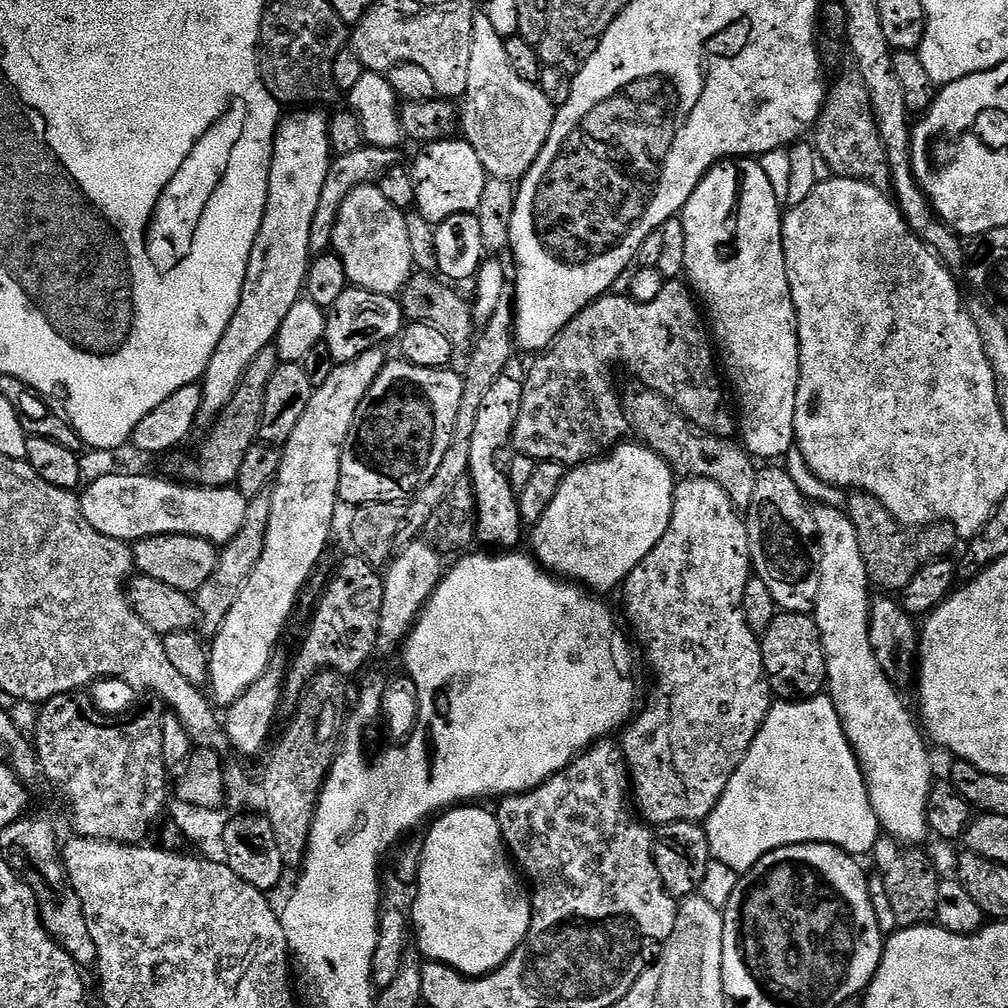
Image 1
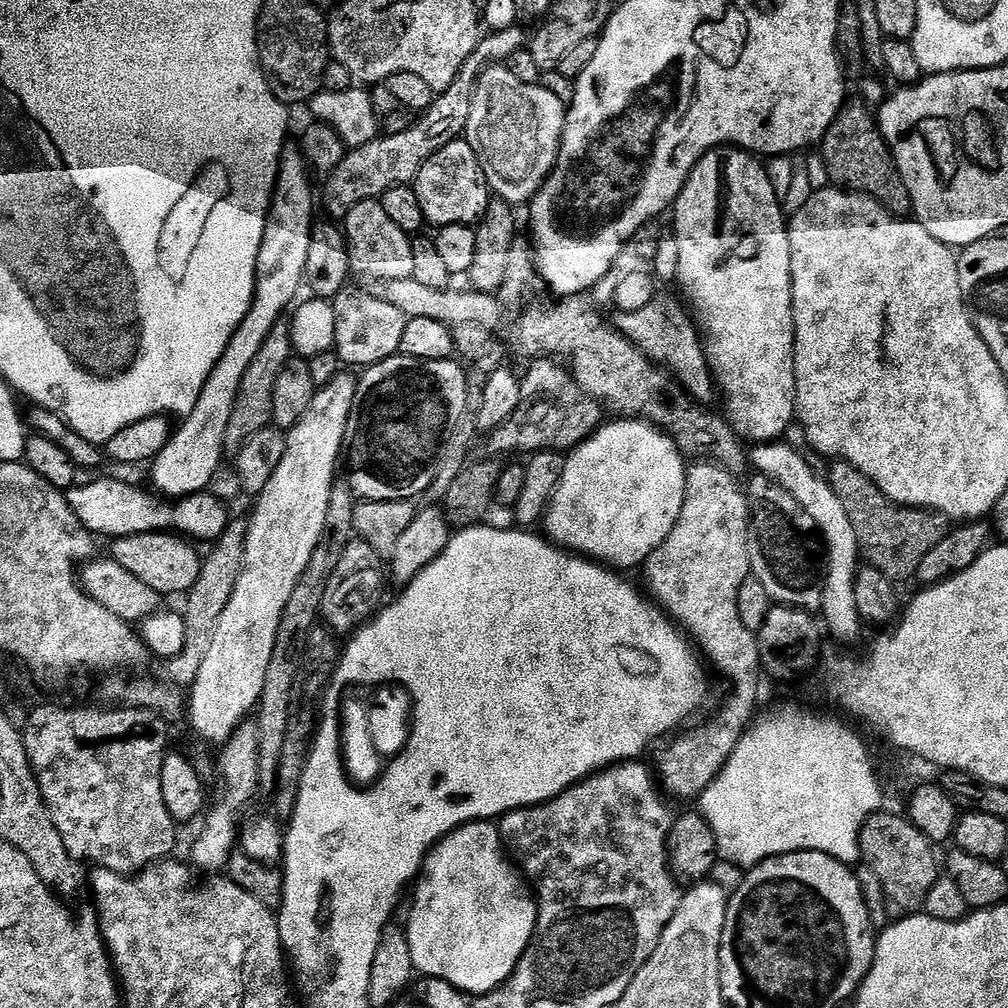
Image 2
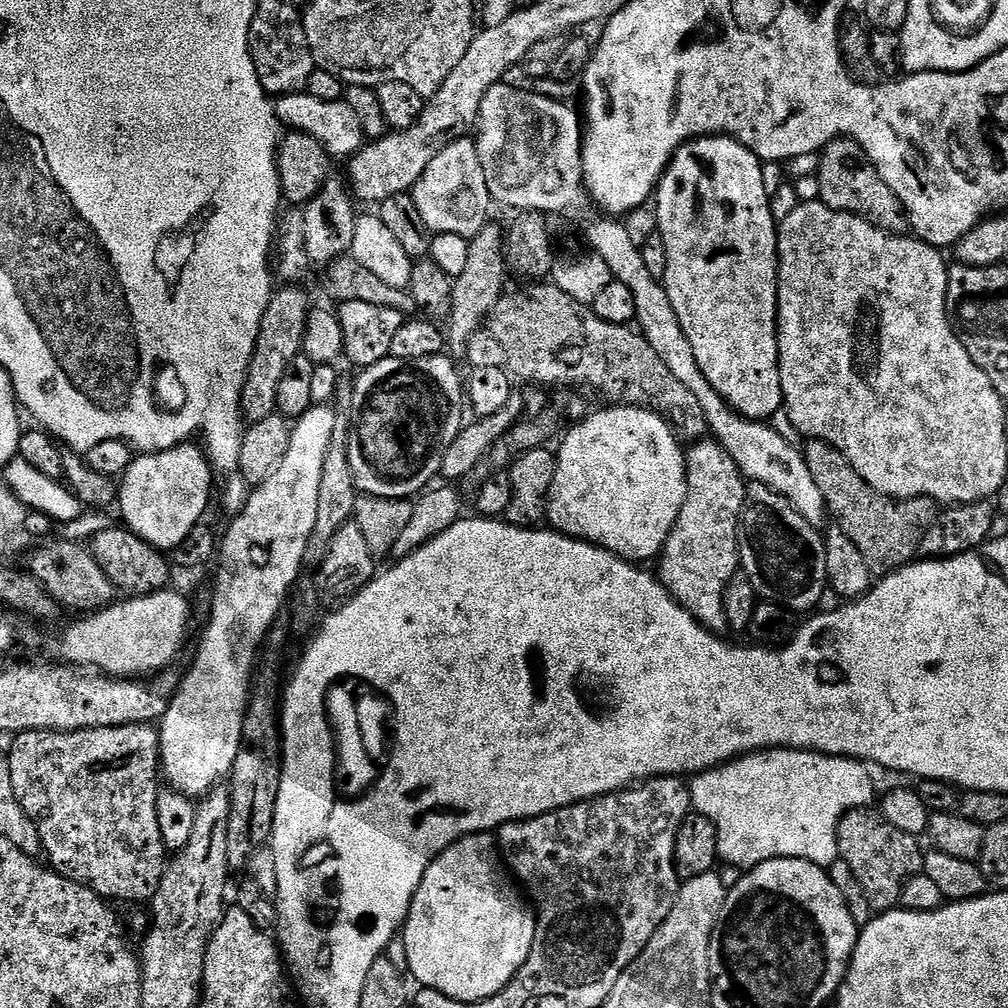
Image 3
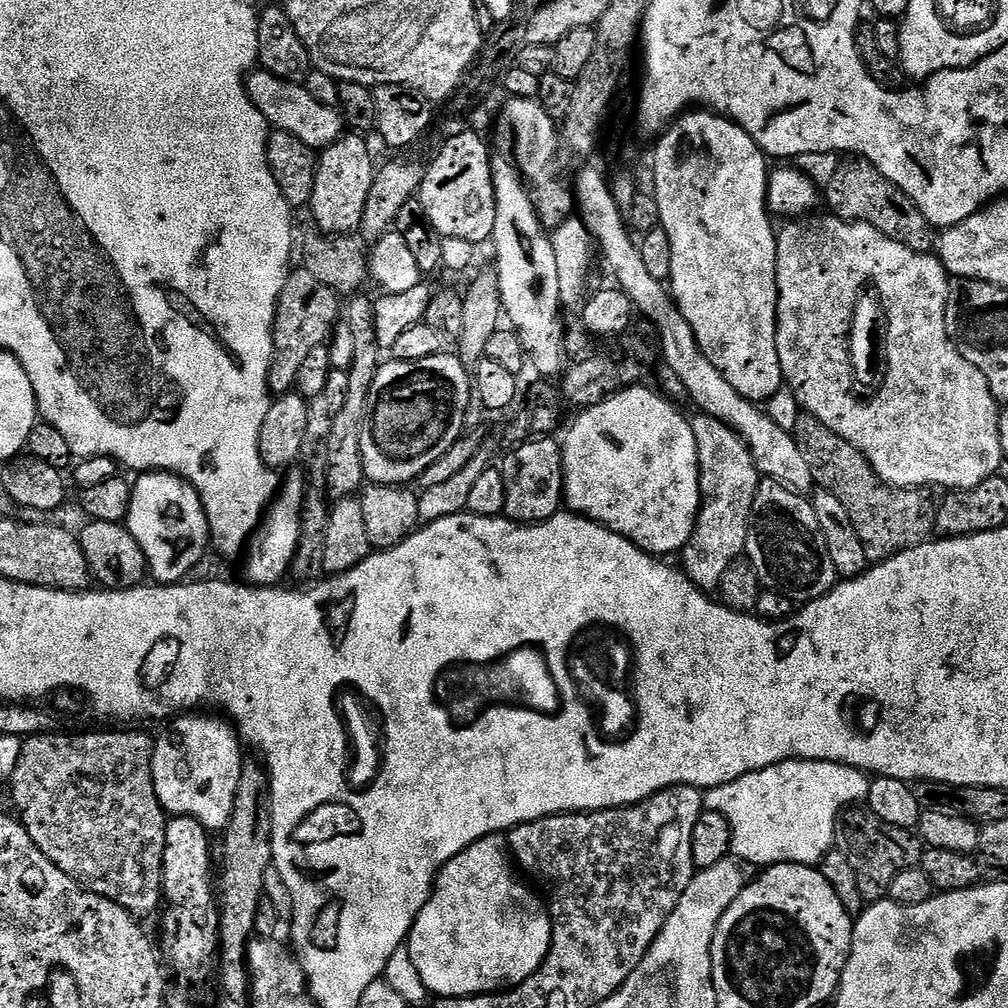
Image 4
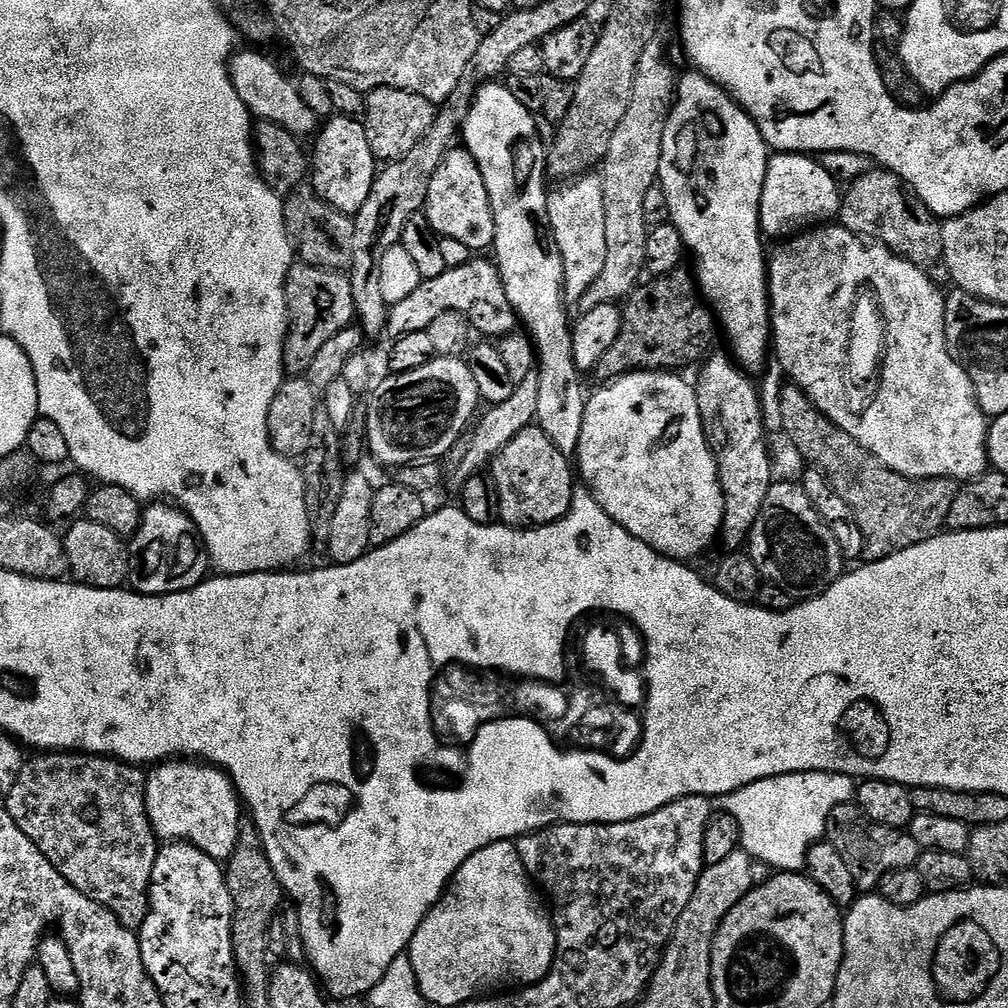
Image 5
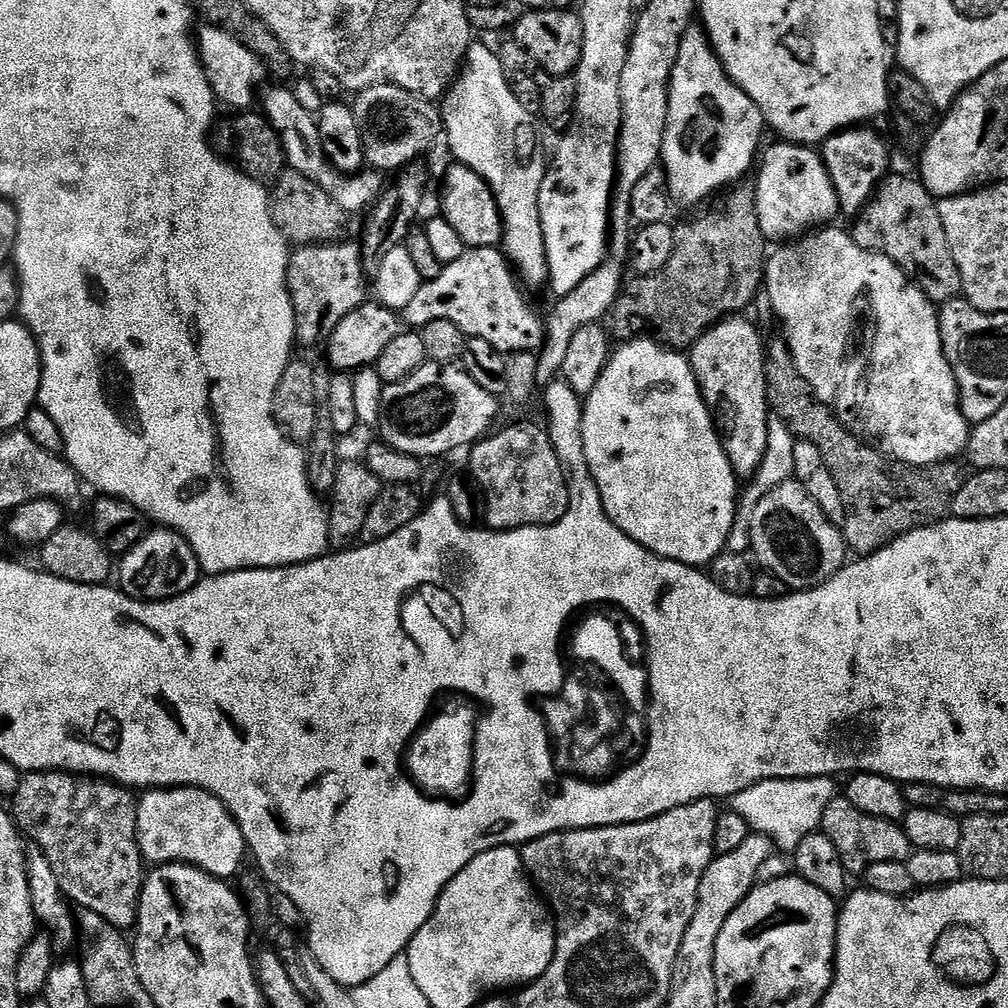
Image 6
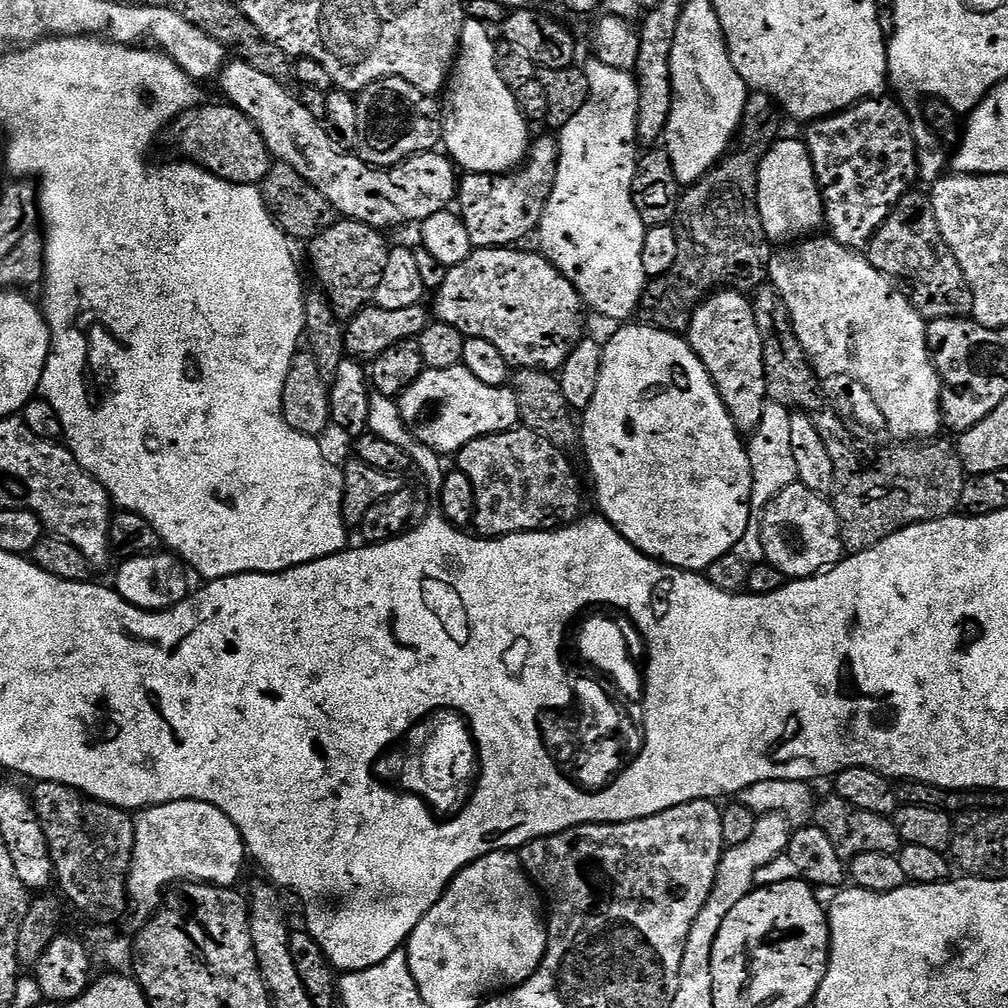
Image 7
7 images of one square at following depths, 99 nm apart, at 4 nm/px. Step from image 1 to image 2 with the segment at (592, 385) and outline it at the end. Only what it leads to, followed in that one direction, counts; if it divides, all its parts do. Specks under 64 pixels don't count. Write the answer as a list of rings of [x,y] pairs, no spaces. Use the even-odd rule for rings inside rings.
[[[663,296],[651,300],[646,306],[642,306],[642,310],[617,311],[614,327],[633,346],[642,350],[642,354],[651,356],[652,361],[663,368],[693,400],[705,406],[711,405],[712,388],[714,392],[712,370],[708,367],[708,359],[704,356],[704,345],[700,343],[700,334],[696,330],[689,309],[679,299],[676,301]],[[536,358],[531,363],[520,376],[518,410],[514,410],[502,426],[487,433],[488,448],[493,457],[503,452],[531,454],[553,451],[564,454],[595,434],[602,423],[599,402],[578,387],[576,379],[563,363],[552,358]]]

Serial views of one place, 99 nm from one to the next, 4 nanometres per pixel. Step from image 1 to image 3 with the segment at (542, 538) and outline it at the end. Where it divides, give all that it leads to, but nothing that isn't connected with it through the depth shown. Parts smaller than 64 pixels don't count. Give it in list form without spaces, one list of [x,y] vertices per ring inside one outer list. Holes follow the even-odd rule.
[[[608,406],[605,412],[595,412],[573,423],[563,437],[564,445],[558,448],[556,487],[550,501],[551,527],[609,548],[633,562],[659,557],[688,498],[685,449],[680,449],[673,425],[659,411],[641,406]]]

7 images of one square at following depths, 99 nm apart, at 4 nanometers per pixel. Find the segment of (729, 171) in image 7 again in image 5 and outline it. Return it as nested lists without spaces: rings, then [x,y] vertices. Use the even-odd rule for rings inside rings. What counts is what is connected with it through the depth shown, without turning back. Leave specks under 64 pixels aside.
[[[687,267],[675,268],[670,274],[652,276],[637,284],[636,289],[626,297],[622,304],[624,317],[622,330],[618,334],[618,342],[602,354],[602,362],[594,370],[594,376],[600,382],[611,382],[619,376],[637,370],[684,370],[687,364],[703,361],[709,355],[708,347],[712,344],[716,332],[718,336],[718,321],[709,305],[706,303],[698,285],[695,275],[687,272]]]

